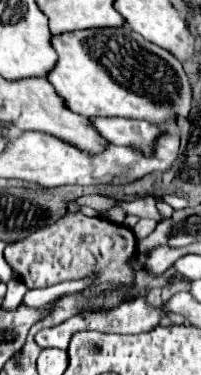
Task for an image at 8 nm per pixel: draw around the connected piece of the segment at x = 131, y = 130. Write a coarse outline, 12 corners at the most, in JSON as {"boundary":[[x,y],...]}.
{"boundary":[[92,118],[116,146],[152,156],[160,126],[126,118]]}

